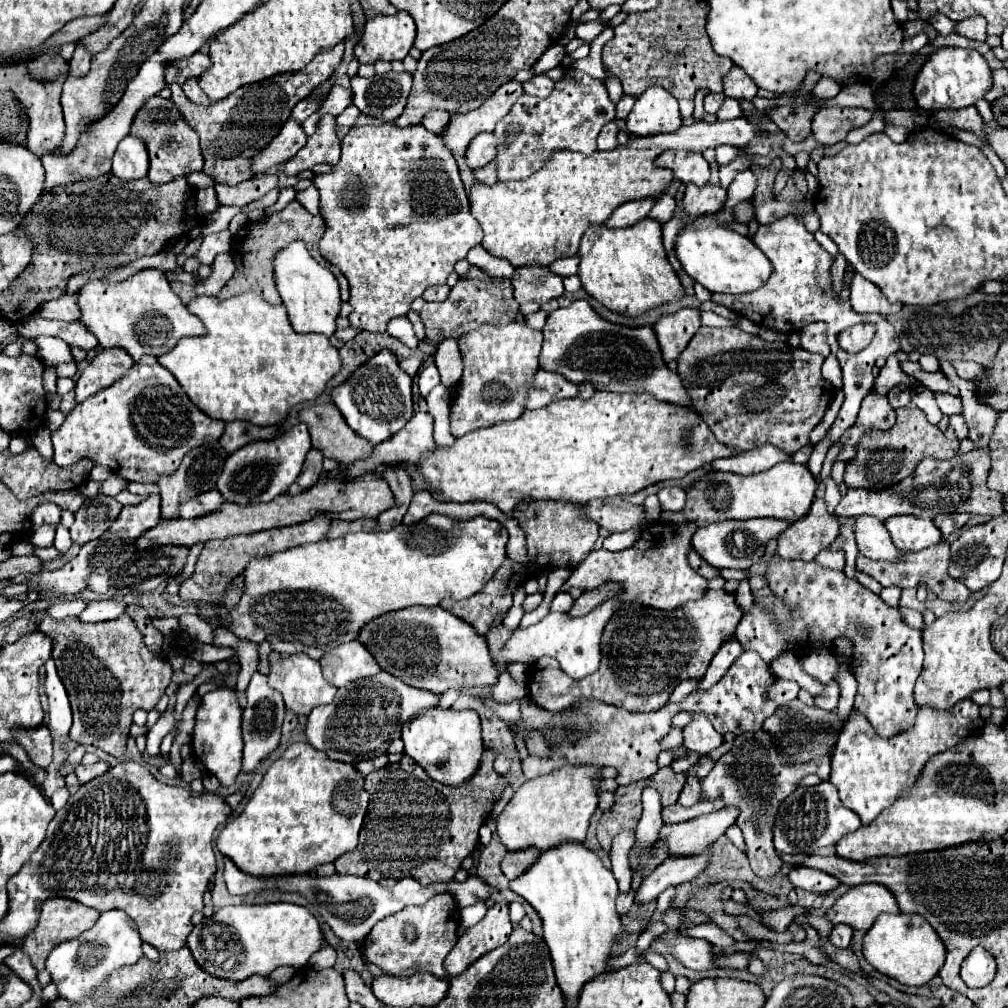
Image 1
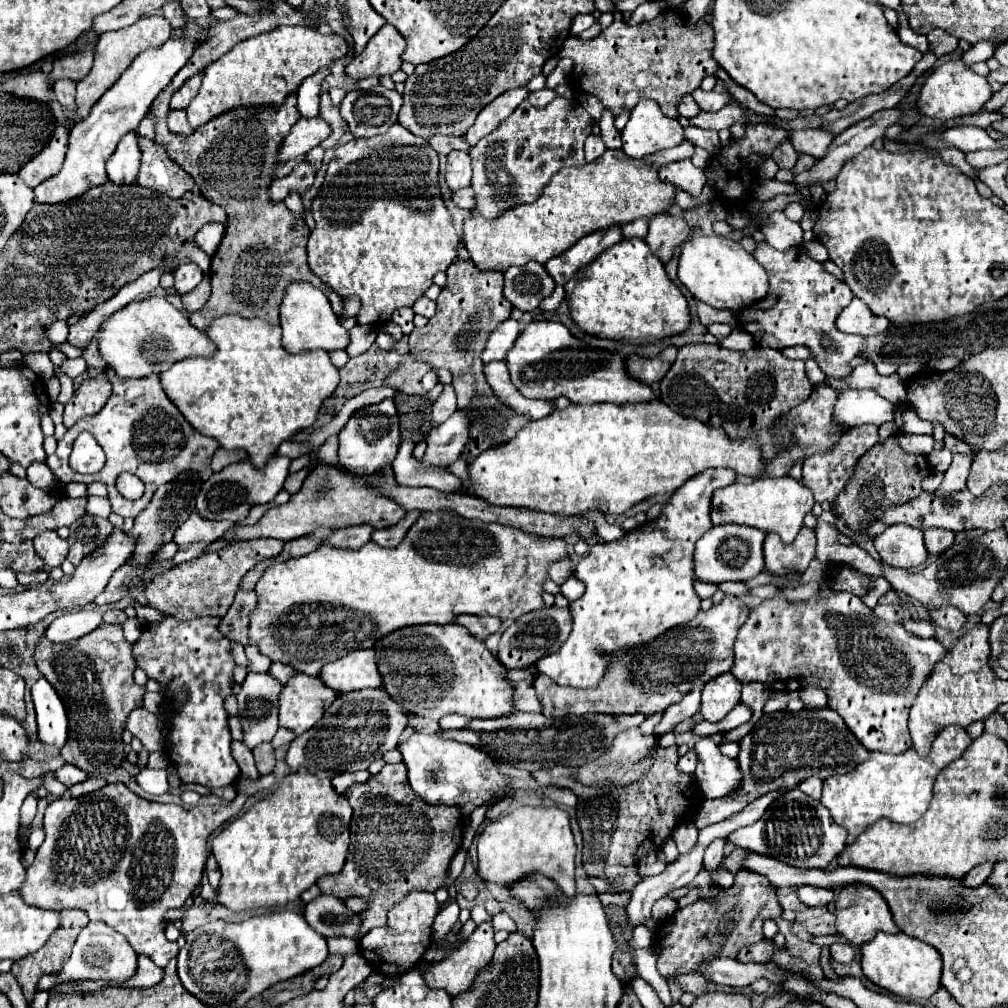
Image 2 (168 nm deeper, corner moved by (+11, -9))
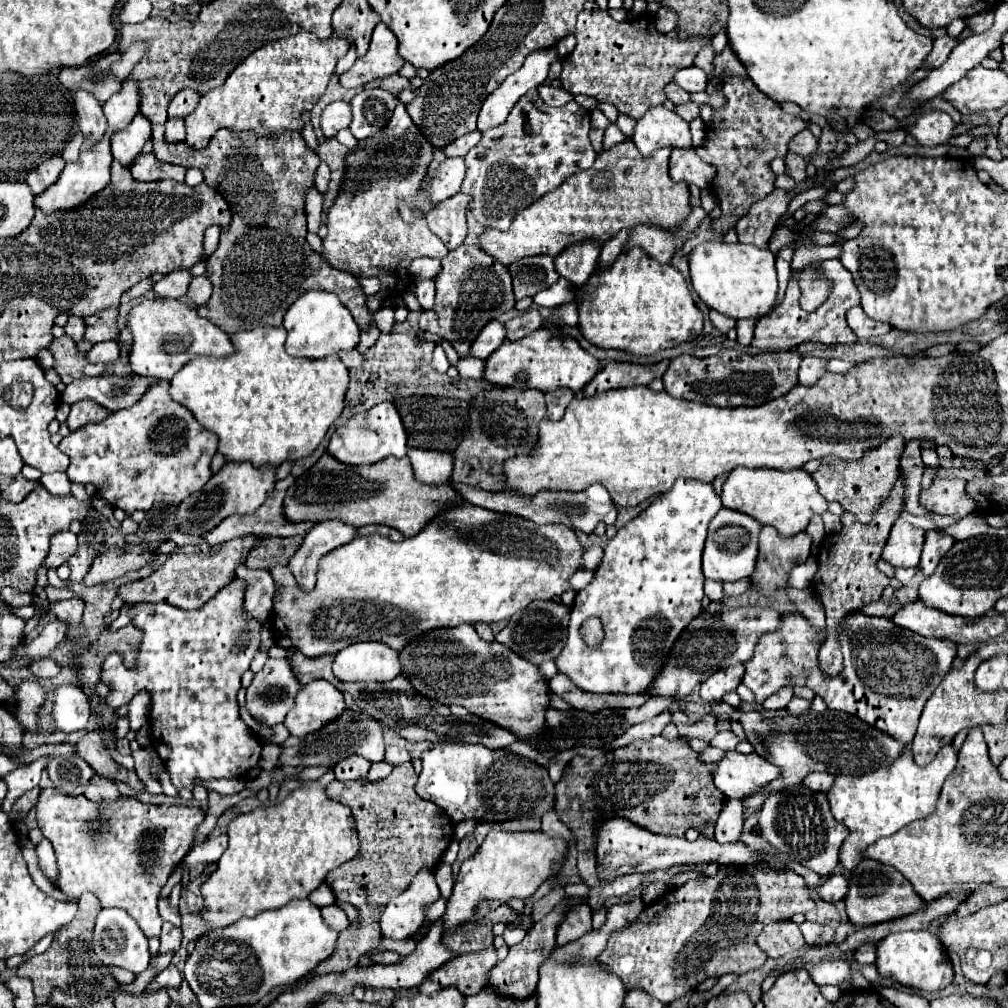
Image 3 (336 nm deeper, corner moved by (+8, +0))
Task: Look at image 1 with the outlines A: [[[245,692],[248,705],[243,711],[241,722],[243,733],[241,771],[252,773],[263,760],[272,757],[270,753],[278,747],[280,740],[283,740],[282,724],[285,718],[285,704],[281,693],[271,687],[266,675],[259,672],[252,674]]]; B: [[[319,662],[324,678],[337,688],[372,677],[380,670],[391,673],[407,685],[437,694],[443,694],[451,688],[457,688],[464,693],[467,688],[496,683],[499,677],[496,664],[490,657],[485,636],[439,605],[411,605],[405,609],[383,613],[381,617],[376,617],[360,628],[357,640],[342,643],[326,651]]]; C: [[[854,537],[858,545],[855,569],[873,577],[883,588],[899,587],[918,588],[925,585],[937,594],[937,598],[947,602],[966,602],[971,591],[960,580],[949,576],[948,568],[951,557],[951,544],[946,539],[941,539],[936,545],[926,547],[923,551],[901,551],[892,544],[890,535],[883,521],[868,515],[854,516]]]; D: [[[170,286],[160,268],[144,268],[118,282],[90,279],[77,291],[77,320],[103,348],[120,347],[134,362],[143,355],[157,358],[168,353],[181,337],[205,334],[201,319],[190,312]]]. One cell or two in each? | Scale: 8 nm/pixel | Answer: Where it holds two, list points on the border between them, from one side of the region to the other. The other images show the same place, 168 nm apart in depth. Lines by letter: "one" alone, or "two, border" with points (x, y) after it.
A: one
B: two, border (356, 640), (371, 654), (381, 669)
C: two, border (901, 551), (894, 560), (875, 559), (865, 556), (861, 552), (859, 553)
D: one

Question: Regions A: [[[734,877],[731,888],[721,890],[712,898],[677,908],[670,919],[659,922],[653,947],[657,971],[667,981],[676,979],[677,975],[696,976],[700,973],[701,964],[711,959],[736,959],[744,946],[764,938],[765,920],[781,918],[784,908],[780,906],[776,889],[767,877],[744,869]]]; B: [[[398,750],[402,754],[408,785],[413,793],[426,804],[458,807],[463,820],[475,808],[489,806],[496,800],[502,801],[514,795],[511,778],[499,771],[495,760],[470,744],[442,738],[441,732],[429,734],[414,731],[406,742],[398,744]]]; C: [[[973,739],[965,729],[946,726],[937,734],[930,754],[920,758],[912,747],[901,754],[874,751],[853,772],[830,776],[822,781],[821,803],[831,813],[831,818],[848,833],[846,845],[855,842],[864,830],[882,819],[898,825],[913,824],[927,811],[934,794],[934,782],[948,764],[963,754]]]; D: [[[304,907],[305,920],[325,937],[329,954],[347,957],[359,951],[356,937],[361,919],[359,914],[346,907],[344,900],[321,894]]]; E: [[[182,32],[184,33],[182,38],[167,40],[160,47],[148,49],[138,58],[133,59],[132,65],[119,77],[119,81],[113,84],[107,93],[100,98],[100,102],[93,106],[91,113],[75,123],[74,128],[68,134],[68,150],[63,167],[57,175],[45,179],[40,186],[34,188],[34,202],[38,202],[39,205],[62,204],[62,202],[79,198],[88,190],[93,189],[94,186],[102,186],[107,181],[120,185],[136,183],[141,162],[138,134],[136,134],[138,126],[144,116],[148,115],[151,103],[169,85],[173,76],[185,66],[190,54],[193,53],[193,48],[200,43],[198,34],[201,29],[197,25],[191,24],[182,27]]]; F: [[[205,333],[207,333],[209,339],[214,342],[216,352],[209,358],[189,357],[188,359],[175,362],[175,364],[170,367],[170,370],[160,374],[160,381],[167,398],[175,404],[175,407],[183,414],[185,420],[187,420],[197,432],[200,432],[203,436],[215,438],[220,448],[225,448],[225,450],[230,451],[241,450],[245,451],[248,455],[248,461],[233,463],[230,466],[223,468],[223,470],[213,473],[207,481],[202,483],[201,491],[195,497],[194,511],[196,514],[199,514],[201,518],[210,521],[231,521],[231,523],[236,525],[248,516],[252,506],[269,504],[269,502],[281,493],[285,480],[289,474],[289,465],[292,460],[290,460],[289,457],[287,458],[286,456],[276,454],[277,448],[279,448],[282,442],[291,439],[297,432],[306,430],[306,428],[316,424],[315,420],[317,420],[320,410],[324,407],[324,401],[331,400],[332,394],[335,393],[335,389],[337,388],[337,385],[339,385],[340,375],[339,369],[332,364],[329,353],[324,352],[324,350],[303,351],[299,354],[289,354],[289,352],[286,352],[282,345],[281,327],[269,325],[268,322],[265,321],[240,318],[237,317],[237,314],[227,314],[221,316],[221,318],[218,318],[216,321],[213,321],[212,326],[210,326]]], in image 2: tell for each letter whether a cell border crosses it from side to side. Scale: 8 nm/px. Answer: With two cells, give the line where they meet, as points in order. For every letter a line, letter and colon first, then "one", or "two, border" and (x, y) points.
A: one
B: one
C: one
D: two, border (326, 939), (333, 934), (343, 934), (355, 939)
E: two, border (135, 131), (129, 131), (118, 142), (116, 148), (105, 162), (105, 171), (109, 180)
F: two, border (276, 454), (260, 469), (254, 467), (248, 460)

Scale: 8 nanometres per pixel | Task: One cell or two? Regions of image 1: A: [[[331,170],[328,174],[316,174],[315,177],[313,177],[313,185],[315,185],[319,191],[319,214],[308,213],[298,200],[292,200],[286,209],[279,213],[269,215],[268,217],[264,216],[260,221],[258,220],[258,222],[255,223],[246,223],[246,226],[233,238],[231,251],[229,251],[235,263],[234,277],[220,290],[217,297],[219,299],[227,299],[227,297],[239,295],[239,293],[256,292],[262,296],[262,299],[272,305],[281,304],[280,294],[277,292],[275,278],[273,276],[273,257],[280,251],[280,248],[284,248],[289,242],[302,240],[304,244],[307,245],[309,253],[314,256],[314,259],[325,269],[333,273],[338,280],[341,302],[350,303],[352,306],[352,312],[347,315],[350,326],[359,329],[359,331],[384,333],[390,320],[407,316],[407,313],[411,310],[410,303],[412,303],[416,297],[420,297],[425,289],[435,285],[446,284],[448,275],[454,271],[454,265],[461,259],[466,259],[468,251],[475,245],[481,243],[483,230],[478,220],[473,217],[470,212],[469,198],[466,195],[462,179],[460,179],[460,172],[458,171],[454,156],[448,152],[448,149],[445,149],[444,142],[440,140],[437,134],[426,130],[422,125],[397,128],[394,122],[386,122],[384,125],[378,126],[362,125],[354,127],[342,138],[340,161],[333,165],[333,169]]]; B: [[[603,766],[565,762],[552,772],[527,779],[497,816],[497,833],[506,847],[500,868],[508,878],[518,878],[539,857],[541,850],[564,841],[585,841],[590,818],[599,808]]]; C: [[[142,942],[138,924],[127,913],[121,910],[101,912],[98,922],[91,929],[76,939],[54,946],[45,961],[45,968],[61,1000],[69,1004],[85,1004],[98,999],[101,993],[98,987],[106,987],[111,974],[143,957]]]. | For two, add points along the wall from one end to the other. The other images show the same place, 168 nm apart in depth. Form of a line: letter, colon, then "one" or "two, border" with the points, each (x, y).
A: two, border (319, 213), (323, 218), (325, 230), (319, 241), (318, 250), (347, 281), (347, 302)
B: two, border (506, 850), (526, 848), (530, 845), (536, 846), (540, 850)
C: one

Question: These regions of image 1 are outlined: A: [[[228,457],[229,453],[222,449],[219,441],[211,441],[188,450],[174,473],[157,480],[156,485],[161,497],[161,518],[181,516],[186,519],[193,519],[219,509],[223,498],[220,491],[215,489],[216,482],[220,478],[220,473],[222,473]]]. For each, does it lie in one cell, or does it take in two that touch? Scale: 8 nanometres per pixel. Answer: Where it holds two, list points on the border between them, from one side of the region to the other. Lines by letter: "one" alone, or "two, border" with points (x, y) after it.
A: two, border (214, 488), (209, 488), (185, 498), (178, 505), (179, 515)

